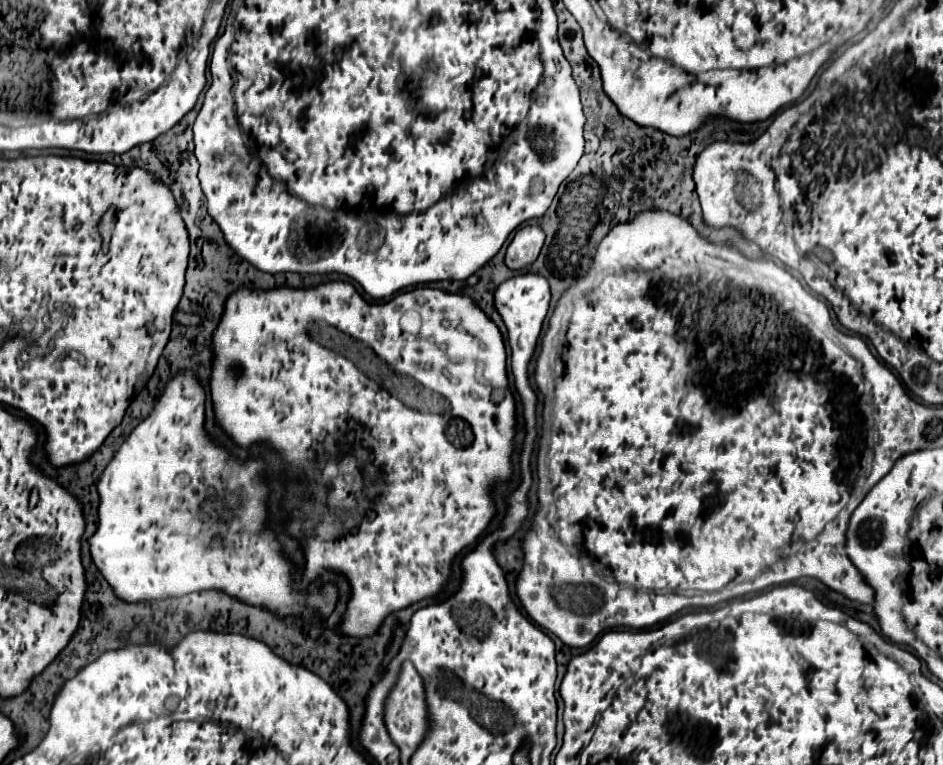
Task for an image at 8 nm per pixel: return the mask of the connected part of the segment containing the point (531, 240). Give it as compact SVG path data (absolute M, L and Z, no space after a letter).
M524 226L516 232L506 250L506 266L510 270L522 270L530 266L544 246L544 232L538 226Z

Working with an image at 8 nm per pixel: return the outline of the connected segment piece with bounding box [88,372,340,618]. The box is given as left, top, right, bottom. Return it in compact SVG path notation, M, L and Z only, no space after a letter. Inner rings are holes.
M176 372L158 398L150 416L130 432L96 484L100 496L98 528L88 538L88 544L92 562L112 592L128 604L142 604L202 590L220 590L244 604L268 610L278 618L300 616L304 610L328 618L340 596L338 586L326 582L314 588L300 581L296 588L292 580L294 564L282 553L275 532L266 525L265 501L271 493L267 490L271 489L260 485L265 484L260 474L266 464L259 458L244 461L232 456L206 432L206 392L196 372ZM208 500L214 502L214 512L202 514L200 506Z

